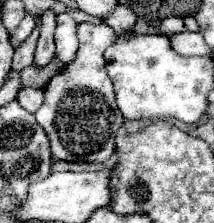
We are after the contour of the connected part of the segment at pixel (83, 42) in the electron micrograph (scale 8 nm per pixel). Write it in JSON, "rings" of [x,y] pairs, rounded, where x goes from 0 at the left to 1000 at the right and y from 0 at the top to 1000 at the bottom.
{"rings":[[[495,99],[364,108],[374,215],[355,260],[308,287],[206,386],[206,466],[168,493],[168,538],[234,619],[243,700],[271,717],[393,717],[486,726],[533,682],[542,583],[579,556],[561,493],[542,484],[523,359],[495,332],[486,224],[542,188],[551,152]]]}

